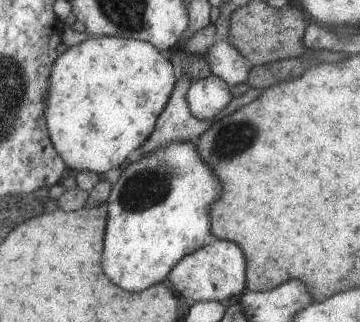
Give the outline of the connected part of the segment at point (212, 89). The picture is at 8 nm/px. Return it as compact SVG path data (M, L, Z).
M213 74L193 81L187 91L187 105L197 119L212 119L234 99L230 86Z

